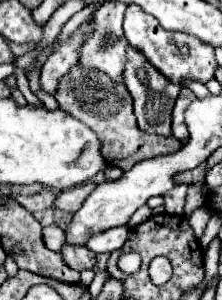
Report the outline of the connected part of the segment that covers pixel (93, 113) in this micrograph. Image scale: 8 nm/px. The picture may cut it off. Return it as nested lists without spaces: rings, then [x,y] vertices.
[[[72,66],[70,72],[58,80],[54,98],[58,100],[62,110],[66,110],[70,116],[90,126],[100,136],[104,144],[102,148],[104,158],[122,170],[132,168],[140,160],[164,156],[180,148],[180,142],[176,138],[144,134],[136,124],[136,118],[132,112],[132,96],[126,90],[126,86],[122,82],[116,84],[114,80],[108,80],[108,76],[100,76],[100,72],[88,72],[88,68]]]

